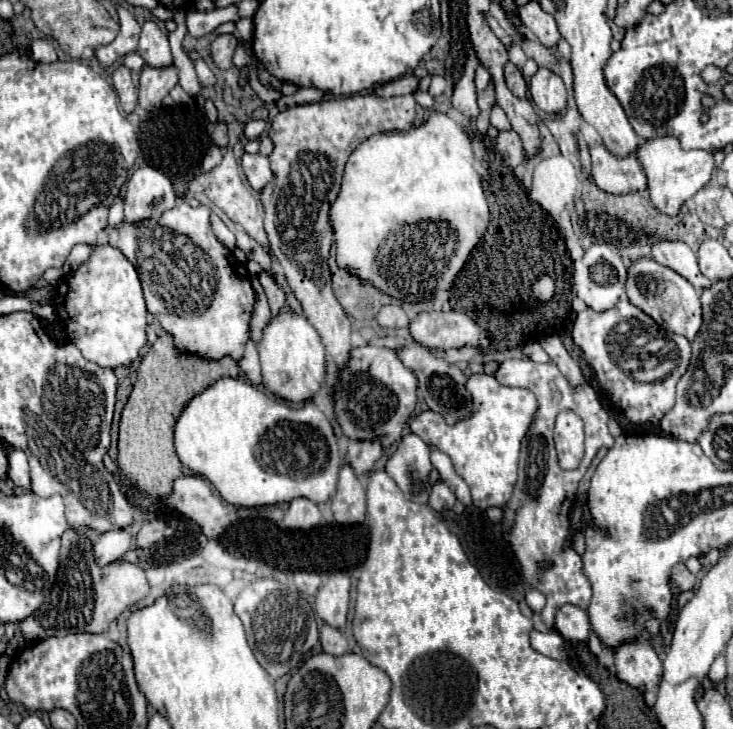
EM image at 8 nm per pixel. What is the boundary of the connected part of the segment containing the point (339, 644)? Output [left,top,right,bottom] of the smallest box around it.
[321,626,347,656]

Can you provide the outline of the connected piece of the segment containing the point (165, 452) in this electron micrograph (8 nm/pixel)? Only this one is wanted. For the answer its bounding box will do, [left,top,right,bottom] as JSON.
[117,332,245,496]

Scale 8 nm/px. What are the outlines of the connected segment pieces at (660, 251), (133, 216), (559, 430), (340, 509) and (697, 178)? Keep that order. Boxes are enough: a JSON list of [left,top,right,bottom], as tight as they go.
[[651,240,711,290],[125,166,177,222],[555,412,583,470],[331,466,367,524],[637,136,715,216]]

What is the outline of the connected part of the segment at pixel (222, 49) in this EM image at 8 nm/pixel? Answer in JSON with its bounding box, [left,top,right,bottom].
[211,34,237,60]

